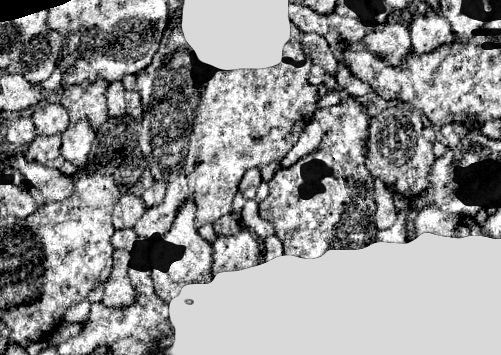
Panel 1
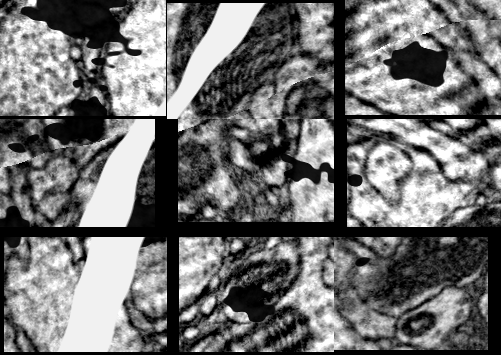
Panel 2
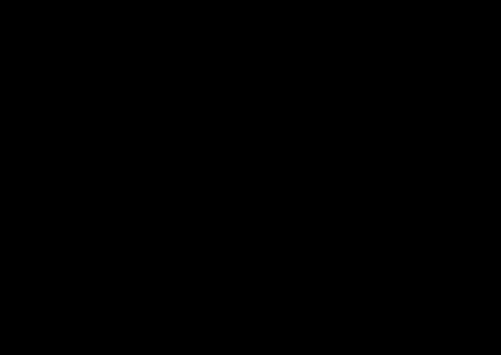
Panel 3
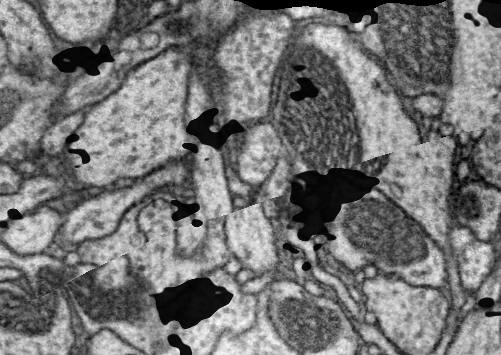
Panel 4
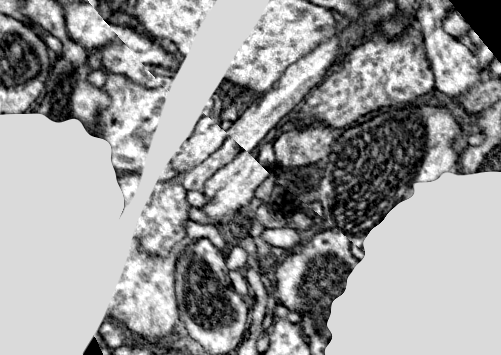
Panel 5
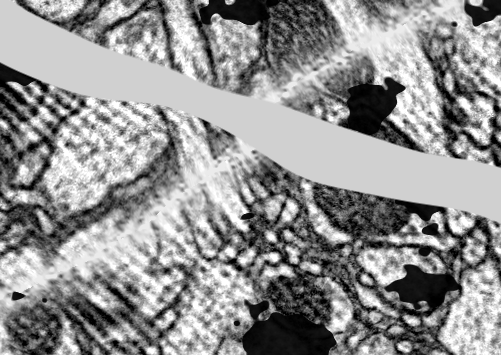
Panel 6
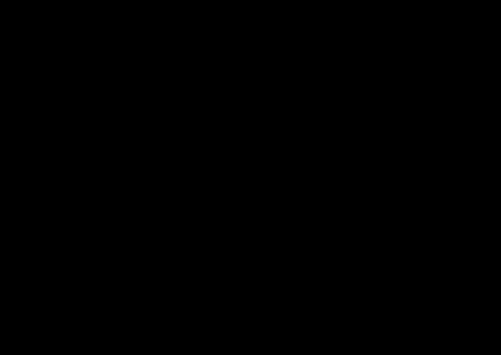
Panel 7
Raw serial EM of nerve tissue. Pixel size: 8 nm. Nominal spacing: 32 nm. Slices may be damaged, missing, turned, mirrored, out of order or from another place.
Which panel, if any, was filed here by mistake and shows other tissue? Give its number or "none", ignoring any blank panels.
1

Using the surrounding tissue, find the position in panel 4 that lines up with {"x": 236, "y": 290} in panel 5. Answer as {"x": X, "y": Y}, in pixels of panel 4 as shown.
{"x": 318, "y": 297}

